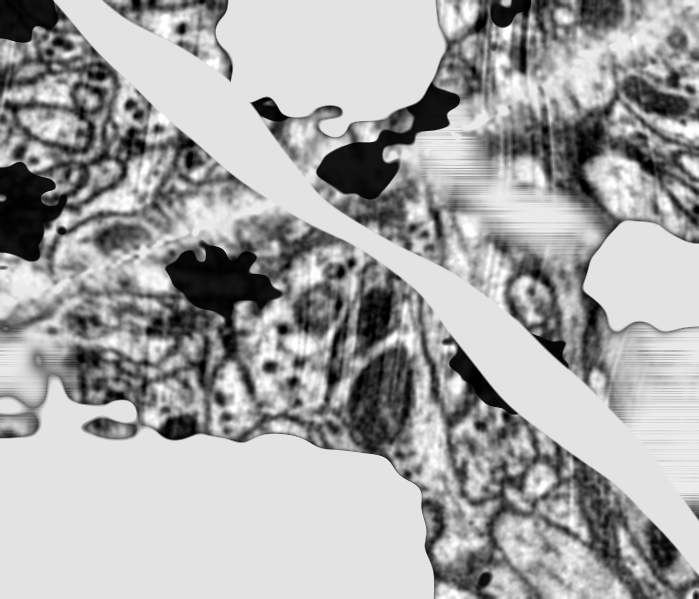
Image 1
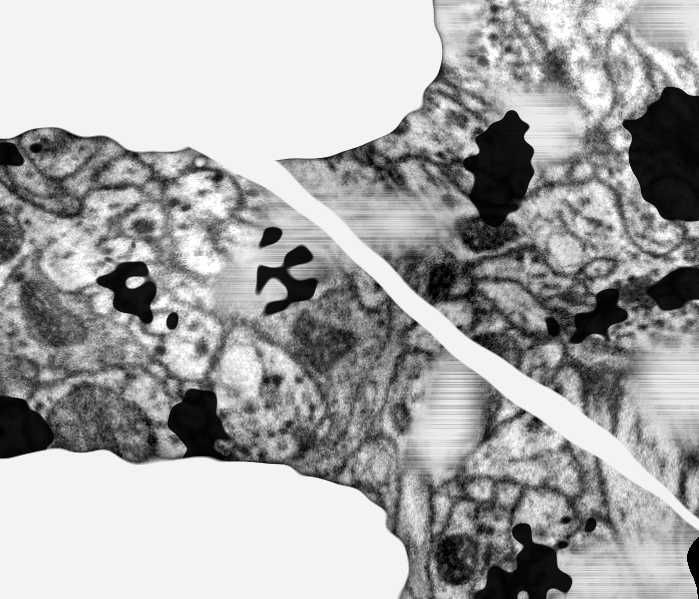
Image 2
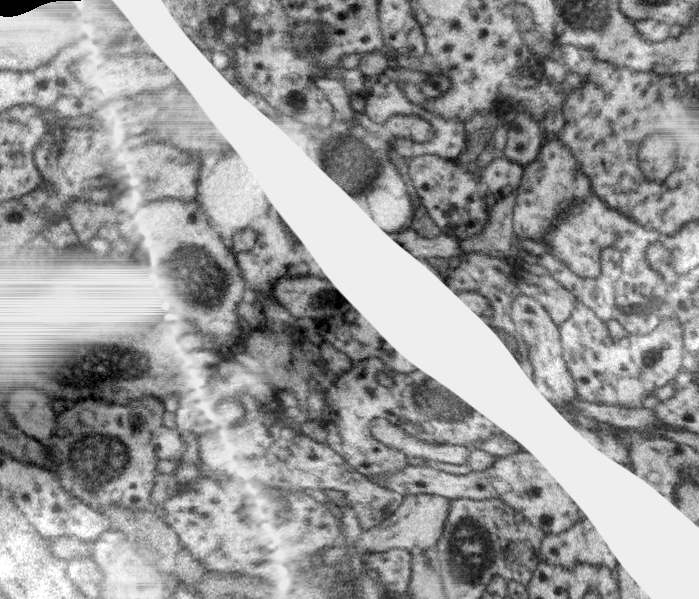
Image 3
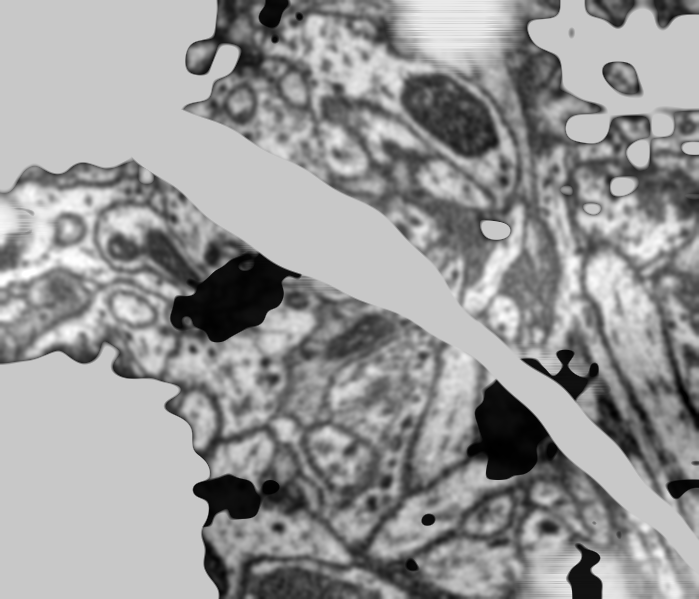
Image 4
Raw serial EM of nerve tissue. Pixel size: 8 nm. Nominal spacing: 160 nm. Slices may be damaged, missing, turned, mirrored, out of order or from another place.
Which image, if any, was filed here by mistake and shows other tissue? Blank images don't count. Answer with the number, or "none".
none

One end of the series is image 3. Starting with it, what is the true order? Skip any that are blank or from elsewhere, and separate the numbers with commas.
3, 2, 4, 1

